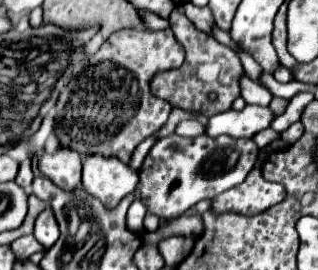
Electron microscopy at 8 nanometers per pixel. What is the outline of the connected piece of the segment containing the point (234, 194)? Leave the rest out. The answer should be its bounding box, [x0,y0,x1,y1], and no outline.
[210,169,286,215]

